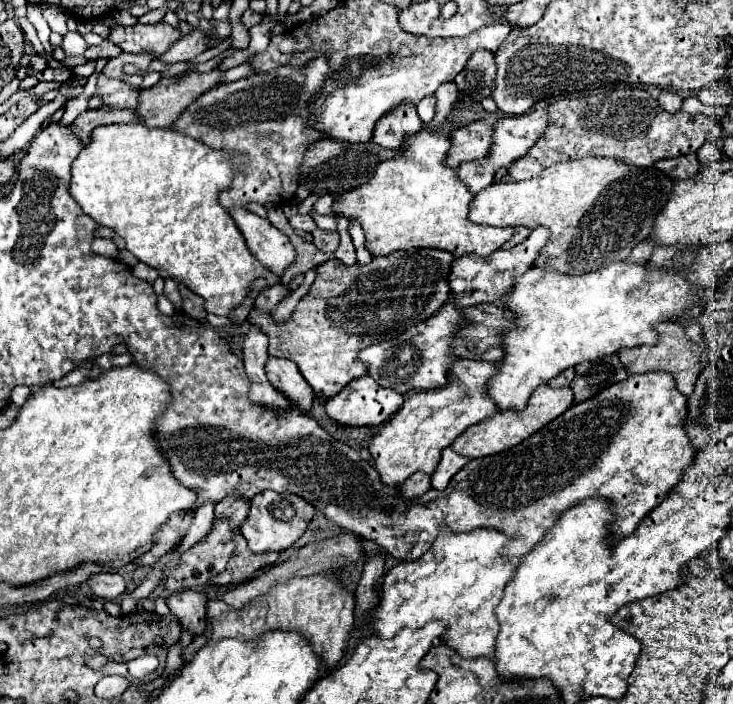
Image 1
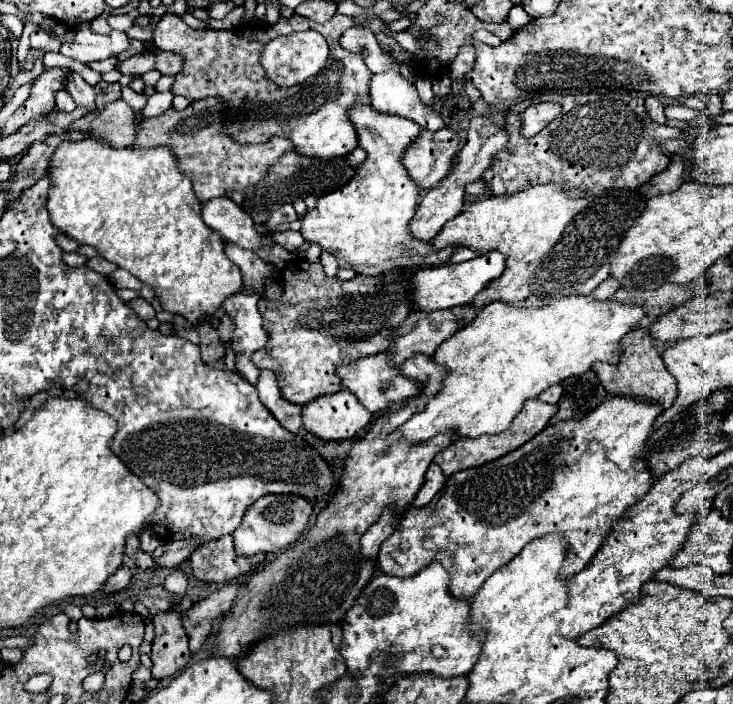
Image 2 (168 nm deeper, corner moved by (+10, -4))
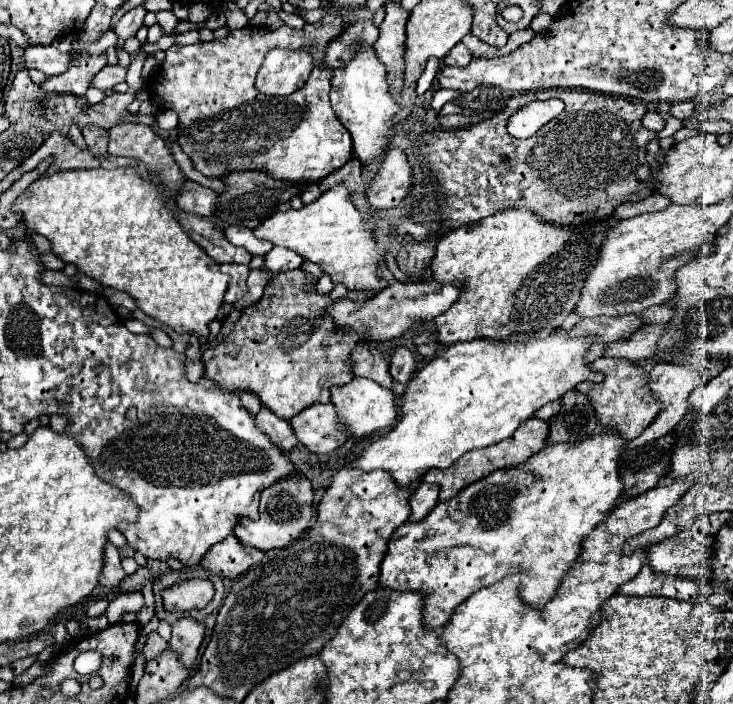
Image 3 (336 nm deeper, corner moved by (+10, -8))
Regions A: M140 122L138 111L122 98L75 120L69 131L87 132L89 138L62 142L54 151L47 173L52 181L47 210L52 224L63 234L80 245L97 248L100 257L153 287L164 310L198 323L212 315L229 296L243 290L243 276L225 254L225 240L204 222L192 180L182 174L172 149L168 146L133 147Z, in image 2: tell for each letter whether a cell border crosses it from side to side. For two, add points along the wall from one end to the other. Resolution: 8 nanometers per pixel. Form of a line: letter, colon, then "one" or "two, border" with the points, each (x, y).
A: two, border (89, 135), (101, 136), (112, 145), (118, 147), (132, 147)

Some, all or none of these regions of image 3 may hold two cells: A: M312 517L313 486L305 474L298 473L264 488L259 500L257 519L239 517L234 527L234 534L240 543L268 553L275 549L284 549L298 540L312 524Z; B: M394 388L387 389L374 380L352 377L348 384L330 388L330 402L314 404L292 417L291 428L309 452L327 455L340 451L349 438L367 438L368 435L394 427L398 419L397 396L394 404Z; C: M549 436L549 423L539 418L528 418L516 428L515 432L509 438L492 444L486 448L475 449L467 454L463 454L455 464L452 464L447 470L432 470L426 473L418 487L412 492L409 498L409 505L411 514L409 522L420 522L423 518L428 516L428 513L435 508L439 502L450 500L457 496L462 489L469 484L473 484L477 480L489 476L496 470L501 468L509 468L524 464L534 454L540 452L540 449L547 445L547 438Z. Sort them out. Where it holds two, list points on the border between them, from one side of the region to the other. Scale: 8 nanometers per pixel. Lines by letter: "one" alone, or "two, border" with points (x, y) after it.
A: one
B: two, border (330, 401), (334, 407), (337, 419), (345, 429), (348, 437)
C: two, border (422, 481), (434, 483), (439, 488), (437, 496), (439, 501)

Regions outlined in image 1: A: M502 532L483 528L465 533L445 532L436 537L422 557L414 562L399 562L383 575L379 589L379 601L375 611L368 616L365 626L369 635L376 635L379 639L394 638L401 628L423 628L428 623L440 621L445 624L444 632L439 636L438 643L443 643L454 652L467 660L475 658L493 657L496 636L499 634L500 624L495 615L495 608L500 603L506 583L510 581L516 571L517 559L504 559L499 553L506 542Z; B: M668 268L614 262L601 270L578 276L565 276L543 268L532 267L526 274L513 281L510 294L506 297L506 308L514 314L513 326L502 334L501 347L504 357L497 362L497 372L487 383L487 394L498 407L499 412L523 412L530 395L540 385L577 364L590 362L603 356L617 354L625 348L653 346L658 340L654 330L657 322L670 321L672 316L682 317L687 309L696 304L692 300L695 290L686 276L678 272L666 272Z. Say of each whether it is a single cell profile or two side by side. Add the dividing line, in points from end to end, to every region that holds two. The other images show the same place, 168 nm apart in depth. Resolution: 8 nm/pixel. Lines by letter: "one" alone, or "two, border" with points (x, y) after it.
A: one
B: one

